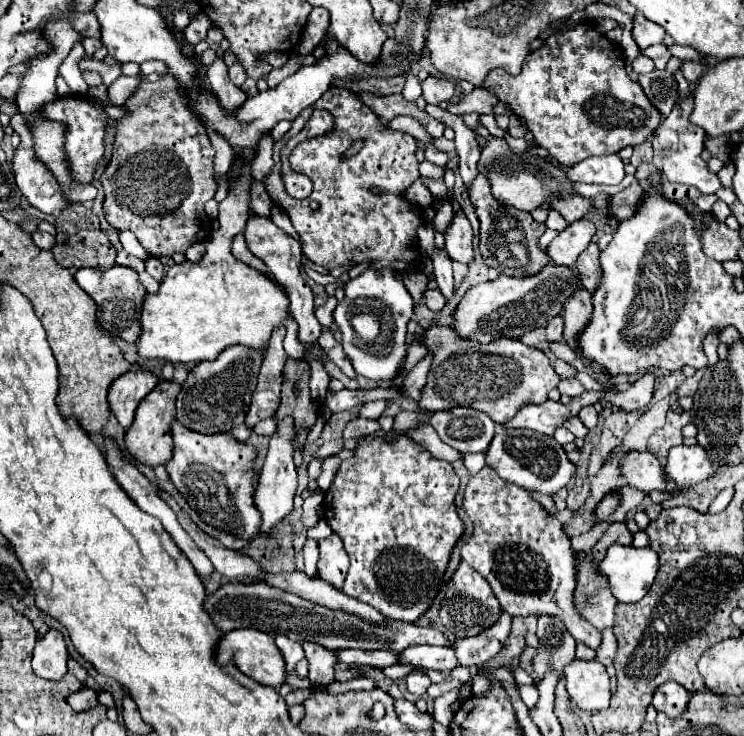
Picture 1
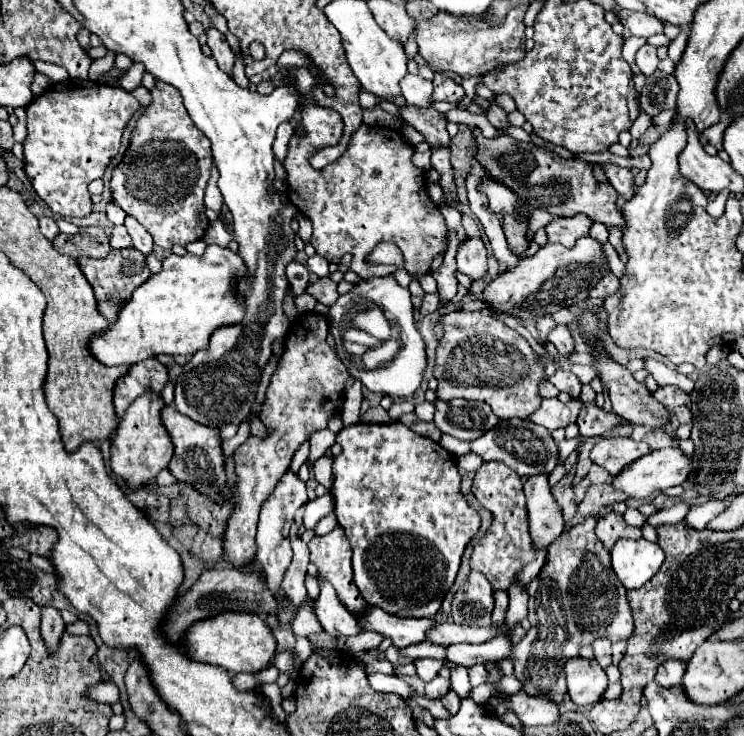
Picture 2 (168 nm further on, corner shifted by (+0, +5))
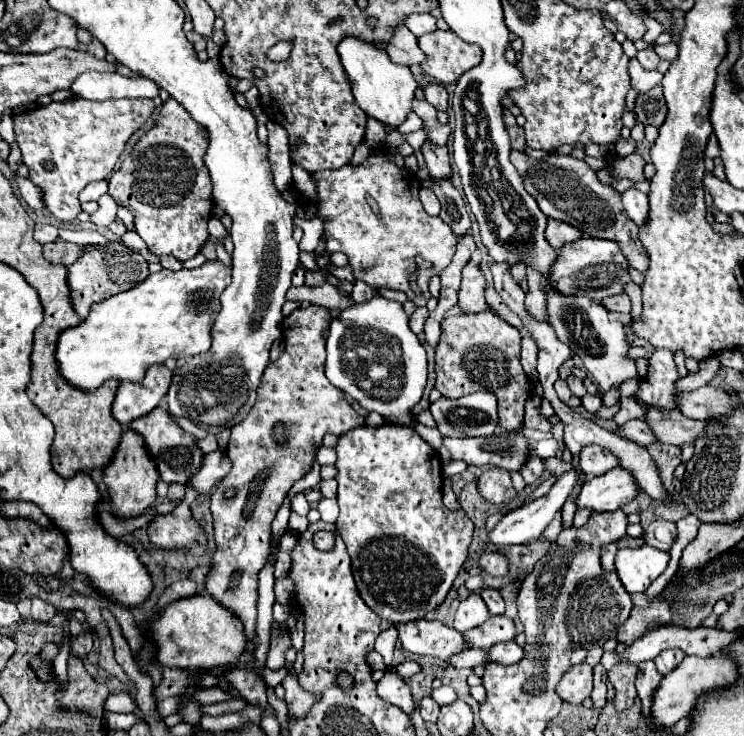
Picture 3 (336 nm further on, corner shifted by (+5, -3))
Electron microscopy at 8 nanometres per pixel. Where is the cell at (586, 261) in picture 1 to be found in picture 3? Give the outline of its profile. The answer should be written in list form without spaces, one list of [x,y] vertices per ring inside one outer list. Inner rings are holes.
[[[615,295],[615,297],[605,297],[601,301],[611,313],[629,313],[631,311],[631,299],[627,295]]]

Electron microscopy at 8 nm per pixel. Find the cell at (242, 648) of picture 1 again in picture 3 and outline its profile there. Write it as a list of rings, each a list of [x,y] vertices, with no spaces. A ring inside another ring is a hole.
[[[197,593],[189,599],[177,599],[177,603],[165,607],[165,611],[157,615],[157,619],[153,619],[151,615],[147,619],[147,625],[143,625],[141,633],[145,633],[145,627],[149,627],[149,623],[153,623],[153,643],[157,643],[157,661],[171,669],[199,671],[227,667],[229,663],[235,663],[247,649],[247,637],[241,621],[209,595]]]

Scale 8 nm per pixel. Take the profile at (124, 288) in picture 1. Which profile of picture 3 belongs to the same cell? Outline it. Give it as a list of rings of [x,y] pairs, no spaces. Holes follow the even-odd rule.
[[[113,241],[111,245],[87,245],[83,247],[81,259],[77,259],[71,267],[67,267],[67,285],[71,289],[71,305],[75,313],[85,319],[89,313],[91,303],[99,299],[109,299],[121,291],[127,291],[141,283],[149,275],[147,261],[125,247],[119,241]]]

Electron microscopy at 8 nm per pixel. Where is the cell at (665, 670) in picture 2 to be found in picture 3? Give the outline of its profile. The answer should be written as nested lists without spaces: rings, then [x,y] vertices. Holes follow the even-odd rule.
[[[673,649],[661,651],[661,655],[655,659],[657,671],[661,671],[661,675],[667,675],[669,671],[673,671],[683,661],[683,657],[685,657],[683,651],[673,651]]]

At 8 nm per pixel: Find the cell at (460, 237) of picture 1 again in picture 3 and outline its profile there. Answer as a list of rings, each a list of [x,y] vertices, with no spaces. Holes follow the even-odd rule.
[[[469,261],[463,269],[463,283],[457,305],[463,313],[481,313],[491,309],[485,301],[485,277],[473,261]]]

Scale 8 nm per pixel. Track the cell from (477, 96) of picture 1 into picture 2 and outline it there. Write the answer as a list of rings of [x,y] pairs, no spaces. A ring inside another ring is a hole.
[[[490,97],[488,101],[490,101],[490,105],[488,105],[488,109],[486,109],[486,117],[488,117],[488,121],[490,121],[494,127],[506,127],[506,125],[508,125],[506,113],[494,103],[494,97]]]

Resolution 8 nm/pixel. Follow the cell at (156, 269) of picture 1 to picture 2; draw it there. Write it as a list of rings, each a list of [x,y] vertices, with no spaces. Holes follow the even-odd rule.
[[[126,217],[126,229],[128,229],[130,237],[132,237],[134,247],[136,247],[138,251],[142,251],[144,255],[150,255],[154,243],[152,243],[152,237],[148,235],[148,231],[146,231],[138,221],[134,221],[132,217]]]

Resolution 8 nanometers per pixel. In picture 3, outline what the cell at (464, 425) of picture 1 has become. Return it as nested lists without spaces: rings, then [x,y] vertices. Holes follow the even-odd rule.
[[[477,391],[459,399],[441,397],[429,407],[443,437],[485,437],[497,427],[497,399],[491,391]]]

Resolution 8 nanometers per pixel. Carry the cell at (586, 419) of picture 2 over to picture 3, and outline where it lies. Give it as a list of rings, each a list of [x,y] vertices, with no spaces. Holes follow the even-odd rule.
[[[643,417],[627,421],[623,429],[617,429],[617,433],[625,435],[627,439],[631,439],[631,441],[635,441],[639,445],[653,445],[653,443],[657,443],[657,437],[653,435],[653,429],[649,427],[649,423]]]

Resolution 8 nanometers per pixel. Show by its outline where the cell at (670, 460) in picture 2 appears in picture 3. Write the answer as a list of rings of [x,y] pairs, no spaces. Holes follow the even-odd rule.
[[[613,467],[605,475],[589,477],[575,503],[579,509],[591,511],[615,511],[621,509],[625,503],[631,503],[637,497],[637,481],[633,481],[631,471],[623,467]]]

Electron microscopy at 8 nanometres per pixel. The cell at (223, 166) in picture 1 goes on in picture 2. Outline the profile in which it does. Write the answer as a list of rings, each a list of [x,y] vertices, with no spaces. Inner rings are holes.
[[[212,165],[210,179],[208,179],[208,189],[206,189],[206,207],[210,207],[212,211],[222,209],[222,195],[220,195],[220,191],[216,187],[216,181],[218,181],[218,167]]]

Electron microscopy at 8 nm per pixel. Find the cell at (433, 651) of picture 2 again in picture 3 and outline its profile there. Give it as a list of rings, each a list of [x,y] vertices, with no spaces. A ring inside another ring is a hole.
[[[469,649],[469,651],[463,651],[461,655],[451,657],[451,659],[449,659],[449,665],[473,669],[475,665],[483,665],[483,667],[485,667],[485,665],[489,663],[487,659],[489,659],[489,657],[487,657],[485,651],[481,651],[481,649]]]

